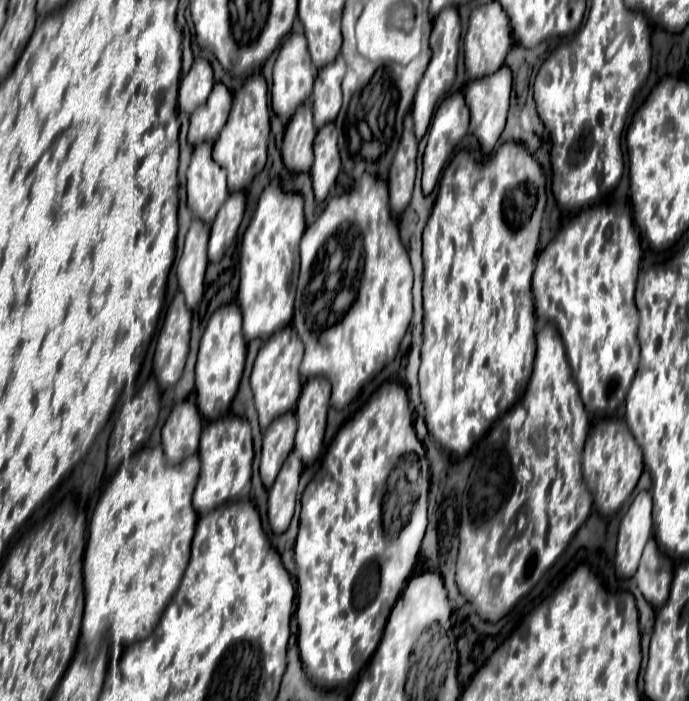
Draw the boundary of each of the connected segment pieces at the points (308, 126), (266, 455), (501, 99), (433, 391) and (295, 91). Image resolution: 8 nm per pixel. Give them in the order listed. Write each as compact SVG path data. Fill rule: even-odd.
M307 102L307 108L287 124L285 138L281 144L281 154L285 168L291 174L309 172L313 166L313 140L315 140L315 126L311 116L311 102Z
M289 412L289 414L281 416L279 420L275 420L275 424L271 424L271 428L267 428L265 434L263 434L261 480L263 480L263 486L267 490L273 486L285 458L293 450L295 432L297 432L295 414Z
M503 66L497 74L487 76L483 80L473 80L467 84L465 88L465 102L467 108L471 112L471 134L479 140L481 152L485 156L489 156L495 150L495 144L503 132L505 126L505 116L507 116L507 108L509 108L509 98L511 98L511 72L507 66Z
M505 142L499 146L487 162L481 166L467 154L459 152L451 164L443 172L443 180L439 182L439 196L433 206L431 218L425 226L423 232L423 260L425 260L425 280L423 280L423 306L425 306L425 322L423 322L423 348L421 348L419 366L419 392L421 402L425 406L425 424L429 434L439 442L441 450L449 452L451 456L463 458L469 454L469 450L493 428L493 424L507 414L525 394L531 370L533 370L533 360L535 360L535 308L533 308L533 296L531 296L531 276L533 276L533 264L537 256L537 246L539 246L539 234L541 234L541 220L543 220L543 210L545 210L545 178L541 172L541 166L537 160L527 152L525 146L515 144L515 142ZM515 188L525 188L529 192L537 192L537 202L525 220L519 222L509 222L505 212L503 212L503 201L508 192L513 192Z
M291 34L283 46L279 48L277 60L275 60L275 68L273 68L273 88L271 88L271 106L273 112L287 124L297 108L301 108L311 92L313 92L313 82L311 82L311 74L313 74L313 66L311 66L311 56L307 50L307 40L303 34Z

